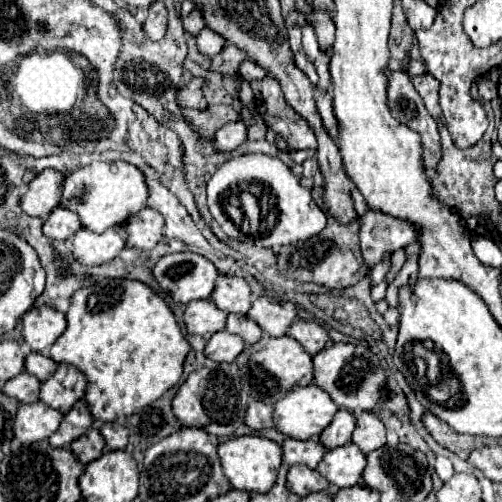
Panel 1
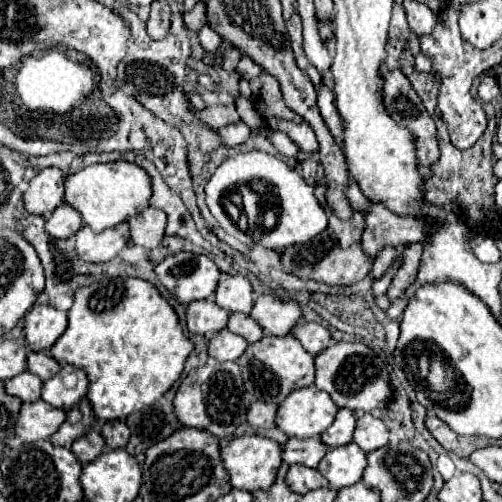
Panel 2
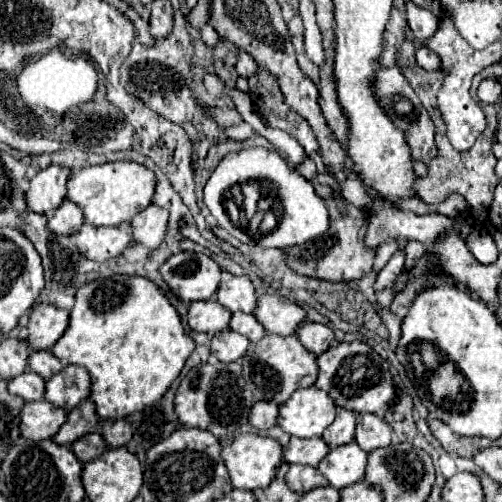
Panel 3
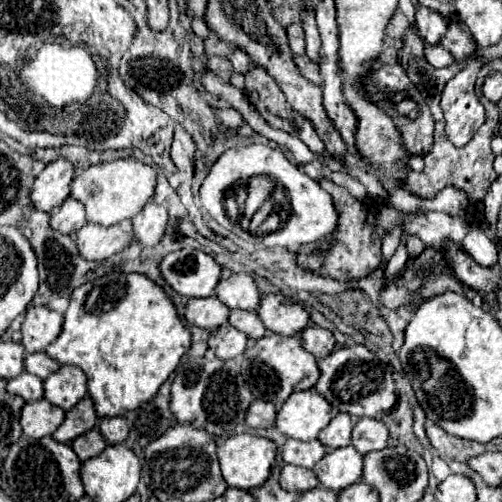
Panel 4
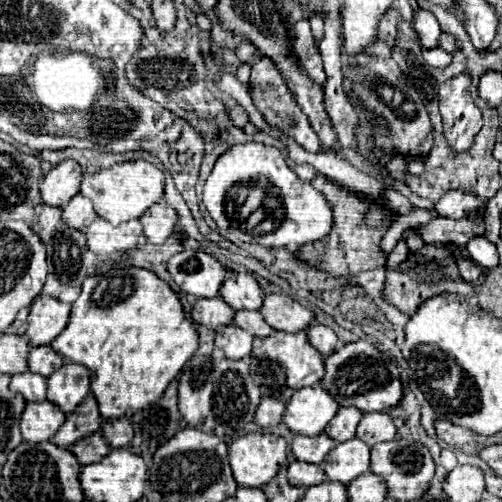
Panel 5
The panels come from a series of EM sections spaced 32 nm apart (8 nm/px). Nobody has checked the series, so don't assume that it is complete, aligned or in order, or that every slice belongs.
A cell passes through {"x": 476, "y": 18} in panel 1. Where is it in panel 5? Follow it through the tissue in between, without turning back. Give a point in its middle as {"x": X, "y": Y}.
{"x": 481, "y": 29}

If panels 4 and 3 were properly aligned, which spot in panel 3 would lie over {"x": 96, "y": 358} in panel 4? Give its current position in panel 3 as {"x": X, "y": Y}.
{"x": 102, "y": 358}

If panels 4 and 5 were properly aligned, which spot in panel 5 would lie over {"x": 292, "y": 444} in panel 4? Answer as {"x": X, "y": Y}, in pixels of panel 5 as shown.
{"x": 298, "y": 440}

